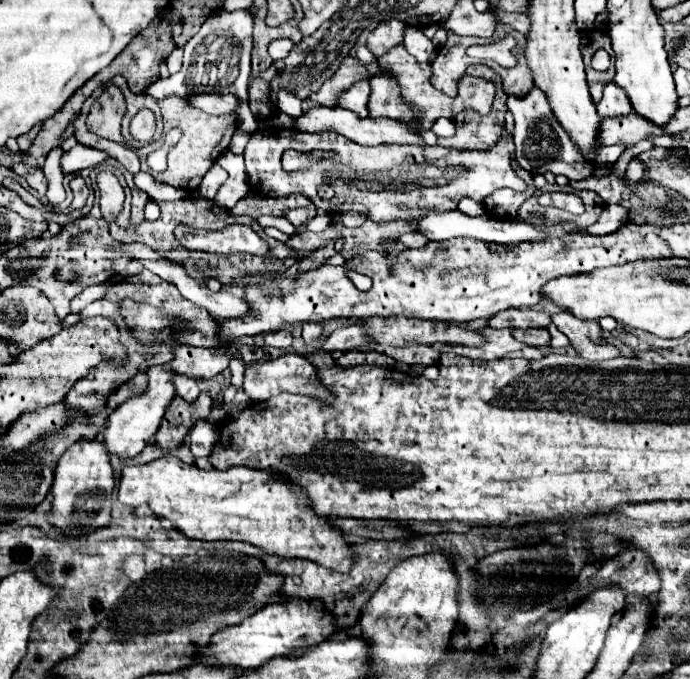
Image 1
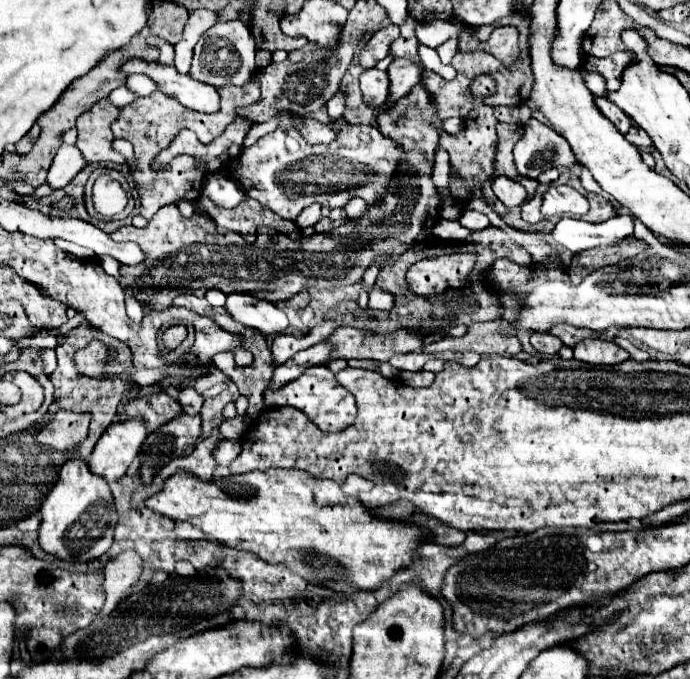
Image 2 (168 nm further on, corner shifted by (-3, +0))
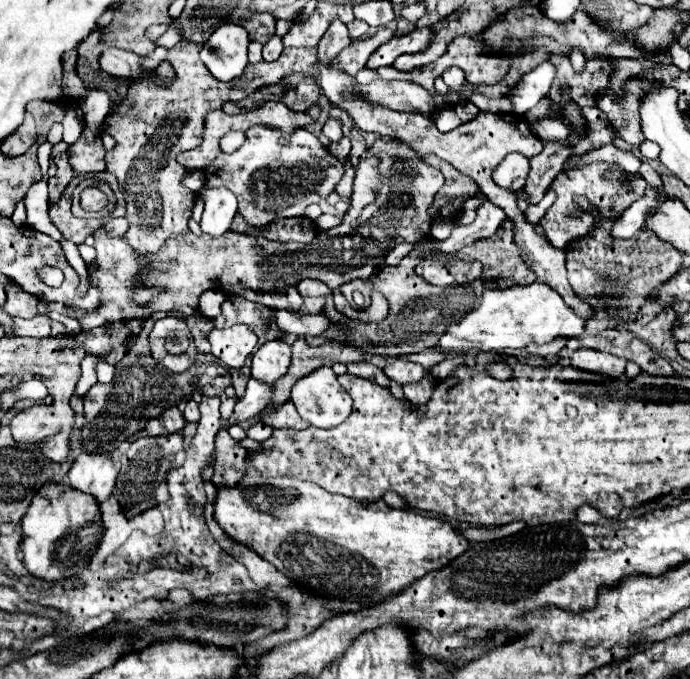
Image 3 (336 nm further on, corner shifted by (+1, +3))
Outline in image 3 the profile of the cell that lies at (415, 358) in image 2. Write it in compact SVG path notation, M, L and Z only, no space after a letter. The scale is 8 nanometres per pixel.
M393 358L387 360L387 366L383 368L385 376L393 382L397 382L399 386L411 384L411 382L421 382L421 378L425 376L423 368L415 362L407 362L405 358Z

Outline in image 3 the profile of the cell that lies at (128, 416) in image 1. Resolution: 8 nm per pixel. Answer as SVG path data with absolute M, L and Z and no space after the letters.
M81 452L75 458L71 470L67 472L65 484L69 484L79 492L87 492L95 496L95 500L101 504L111 496L115 478L117 478L117 468L113 466L111 456L105 456L105 454L93 456L93 454Z

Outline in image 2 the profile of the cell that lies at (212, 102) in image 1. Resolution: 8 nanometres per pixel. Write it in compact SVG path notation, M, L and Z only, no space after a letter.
M131 59L123 65L127 73L149 75L163 93L175 97L179 103L193 111L215 113L219 111L219 91L211 85L199 83L189 75L179 75L175 67L165 67L161 63L145 63L141 59Z

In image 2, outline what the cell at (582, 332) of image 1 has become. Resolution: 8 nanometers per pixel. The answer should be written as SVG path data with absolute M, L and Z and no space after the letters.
M585 339L573 347L575 359L591 365L615 365L629 359L629 353L613 341Z

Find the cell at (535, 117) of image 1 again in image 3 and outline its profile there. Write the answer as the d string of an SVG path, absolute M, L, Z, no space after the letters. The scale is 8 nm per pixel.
M513 152L509 154L493 172L493 180L495 184L499 184L505 190L519 190L525 184L527 178L527 168L529 168L529 160L519 154Z

